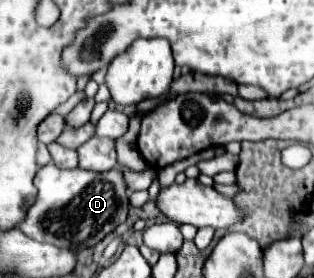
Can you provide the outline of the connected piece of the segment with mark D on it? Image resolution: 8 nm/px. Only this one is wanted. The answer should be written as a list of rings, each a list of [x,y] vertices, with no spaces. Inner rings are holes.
[[[46,164],[36,172],[34,186],[38,188],[38,196],[28,208],[26,218],[18,224],[18,228],[32,240],[48,242],[76,254],[82,248],[92,248],[102,242],[128,218],[130,188],[118,166],[108,172],[90,172],[82,168],[62,170],[54,164]],[[72,200],[74,204],[70,204]]]

